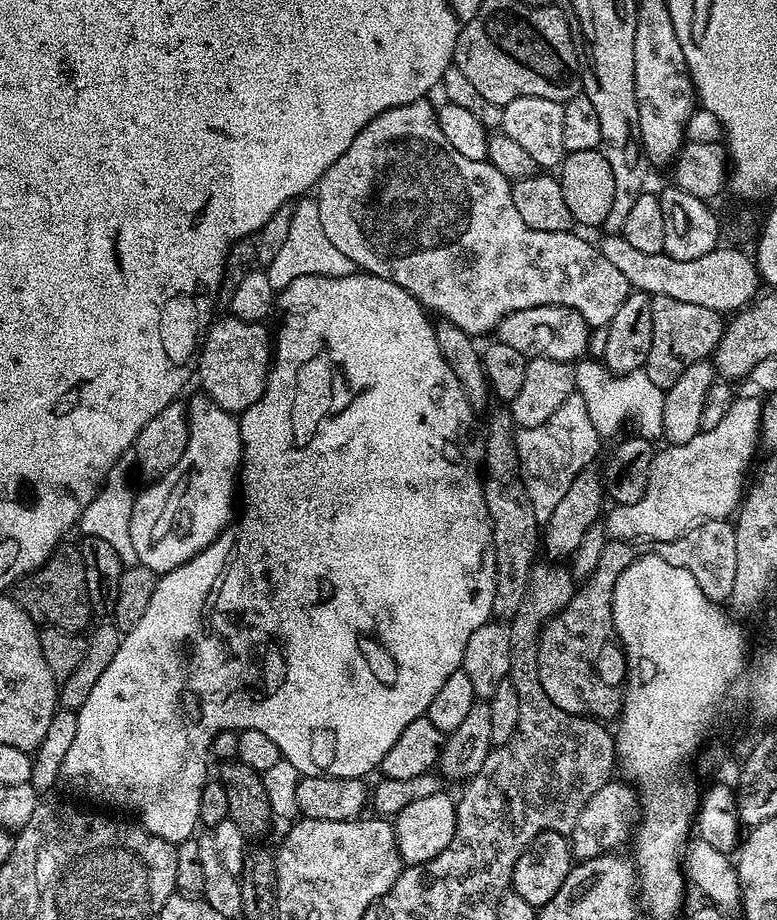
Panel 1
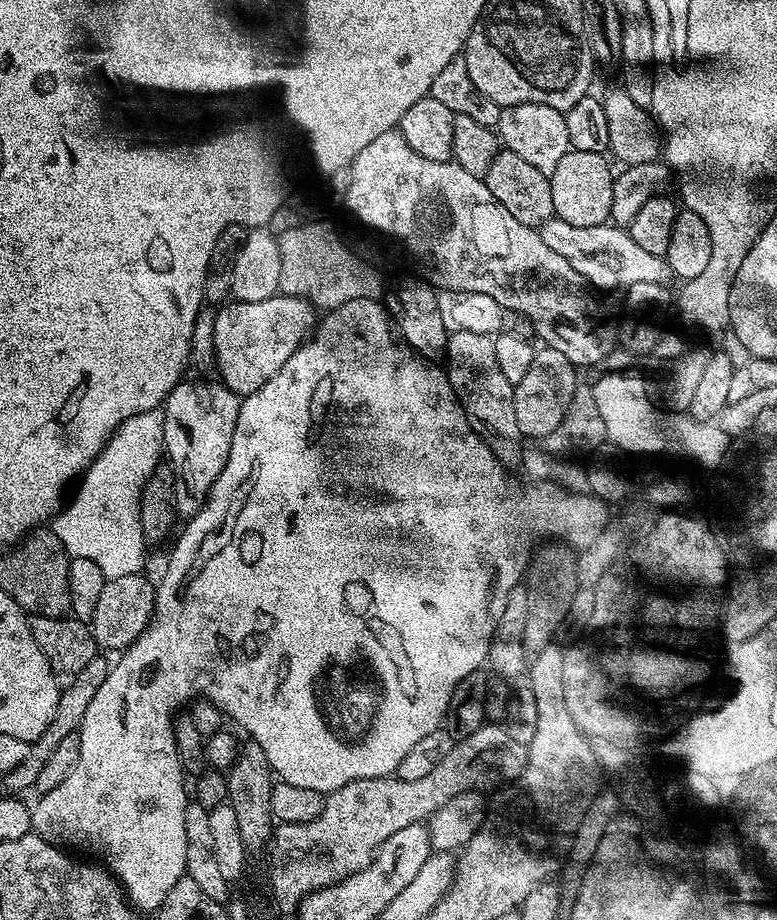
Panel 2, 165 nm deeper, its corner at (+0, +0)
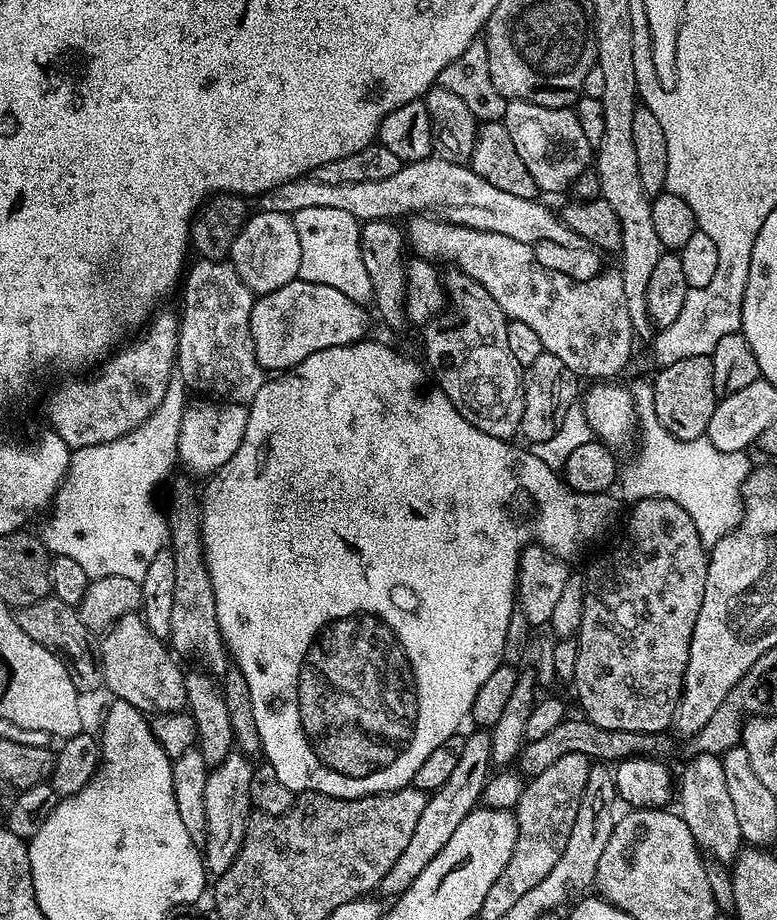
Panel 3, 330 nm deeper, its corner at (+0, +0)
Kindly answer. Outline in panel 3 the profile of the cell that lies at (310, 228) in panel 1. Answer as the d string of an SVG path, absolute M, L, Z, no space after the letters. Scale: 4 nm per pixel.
M311 207L293 213L292 221L301 243L301 265L298 278L318 285L334 286L351 301L366 304L372 298L372 282L362 261L361 223L341 209Z

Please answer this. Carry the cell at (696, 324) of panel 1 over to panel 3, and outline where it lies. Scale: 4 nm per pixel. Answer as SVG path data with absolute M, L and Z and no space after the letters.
M711 355L704 357L683 358L674 365L660 368L656 373L656 380L651 381L652 393L654 394L654 414L658 414L658 422L674 438L679 440L698 440L707 433L710 426L710 418L714 414L718 403L718 397L714 390L714 366L712 365Z

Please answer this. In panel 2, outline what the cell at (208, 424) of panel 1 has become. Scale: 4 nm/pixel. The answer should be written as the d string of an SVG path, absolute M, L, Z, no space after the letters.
M191 378L181 380L164 399L164 452L166 460L172 463L176 511L181 517L196 515L201 504L208 499L208 492L218 474L222 474L222 466L226 466L226 458L230 454L240 402L241 397L233 394L224 384L207 384L204 380Z

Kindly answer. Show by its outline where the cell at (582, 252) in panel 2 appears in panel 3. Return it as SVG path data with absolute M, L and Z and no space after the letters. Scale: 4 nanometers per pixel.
M439 158L414 160L405 163L398 174L390 178L382 178L378 182L318 182L311 175L300 176L296 180L287 180L274 190L264 192L255 197L255 207L262 212L277 212L292 216L300 210L311 207L346 210L359 222L369 220L389 220L396 216L411 217L413 214L431 214L439 219L448 220L452 224L461 224L474 230L486 230L494 234L506 234L506 238L514 238L514 242L528 244L533 250L544 247L556 256L543 257L544 265L550 270L558 270L576 280L591 280L601 275L600 249L586 238L574 234L564 225L563 219L556 216L540 204L539 199L527 200L515 194L506 194L506 190L498 190L498 186L490 186L486 178L482 178L468 164L455 165Z

